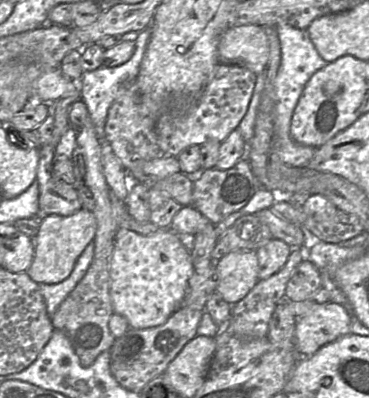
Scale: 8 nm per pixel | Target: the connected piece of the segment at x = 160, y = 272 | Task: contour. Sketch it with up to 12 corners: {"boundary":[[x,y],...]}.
{"boundary":[[118,228],[113,312],[130,328],[182,307],[193,271],[170,228]]}

